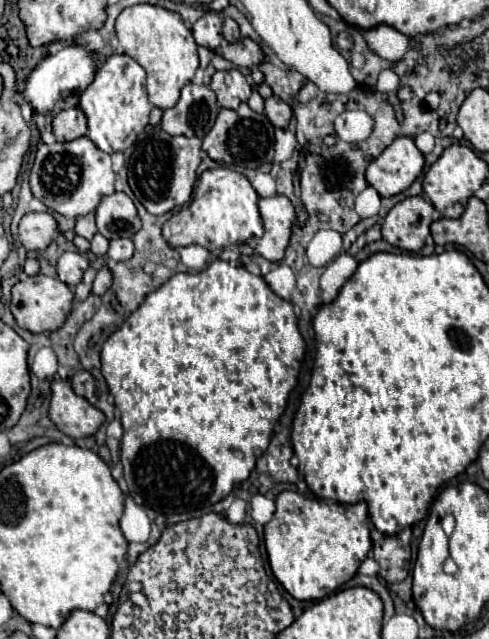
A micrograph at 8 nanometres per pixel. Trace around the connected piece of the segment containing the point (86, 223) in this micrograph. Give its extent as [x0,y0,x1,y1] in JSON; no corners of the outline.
[74,214,98,240]

